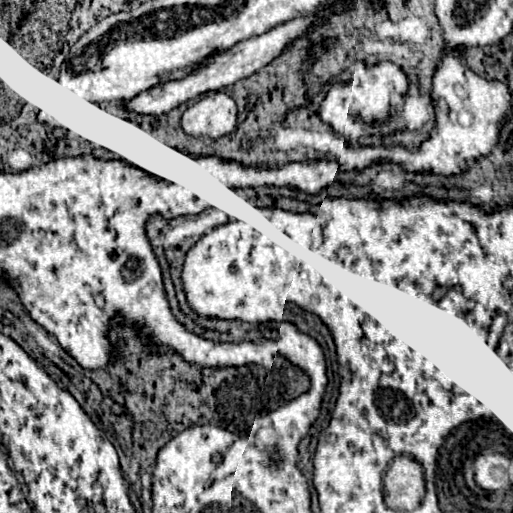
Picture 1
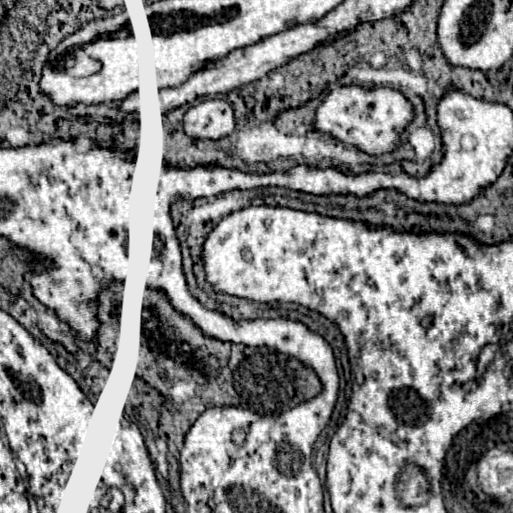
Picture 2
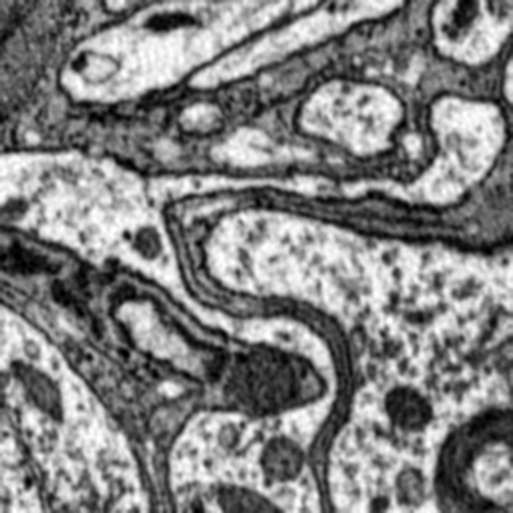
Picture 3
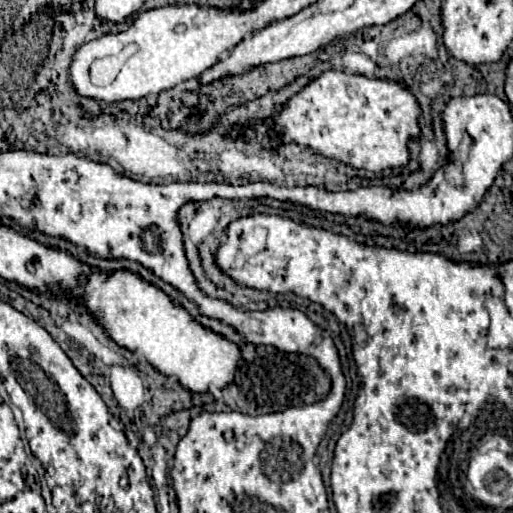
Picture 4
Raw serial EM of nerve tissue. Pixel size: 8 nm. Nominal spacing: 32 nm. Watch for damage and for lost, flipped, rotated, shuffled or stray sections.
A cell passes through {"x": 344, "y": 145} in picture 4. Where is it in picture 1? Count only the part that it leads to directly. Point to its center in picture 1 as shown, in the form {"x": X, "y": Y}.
{"x": 364, "y": 91}

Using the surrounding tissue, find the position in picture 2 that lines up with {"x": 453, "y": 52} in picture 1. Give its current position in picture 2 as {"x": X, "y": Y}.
{"x": 452, "y": 78}

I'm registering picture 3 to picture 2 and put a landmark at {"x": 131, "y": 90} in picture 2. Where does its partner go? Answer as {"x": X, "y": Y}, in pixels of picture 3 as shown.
{"x": 140, "y": 91}

